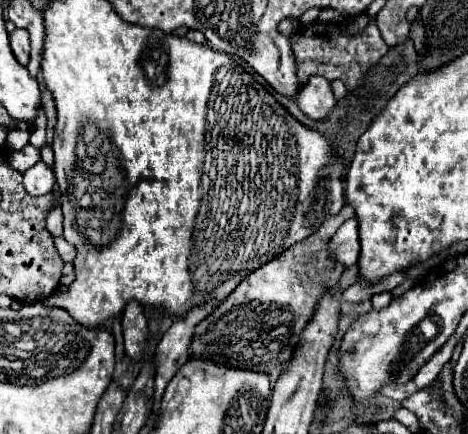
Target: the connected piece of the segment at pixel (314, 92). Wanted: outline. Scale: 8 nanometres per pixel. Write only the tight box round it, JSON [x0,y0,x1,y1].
[296,77,336,119]

